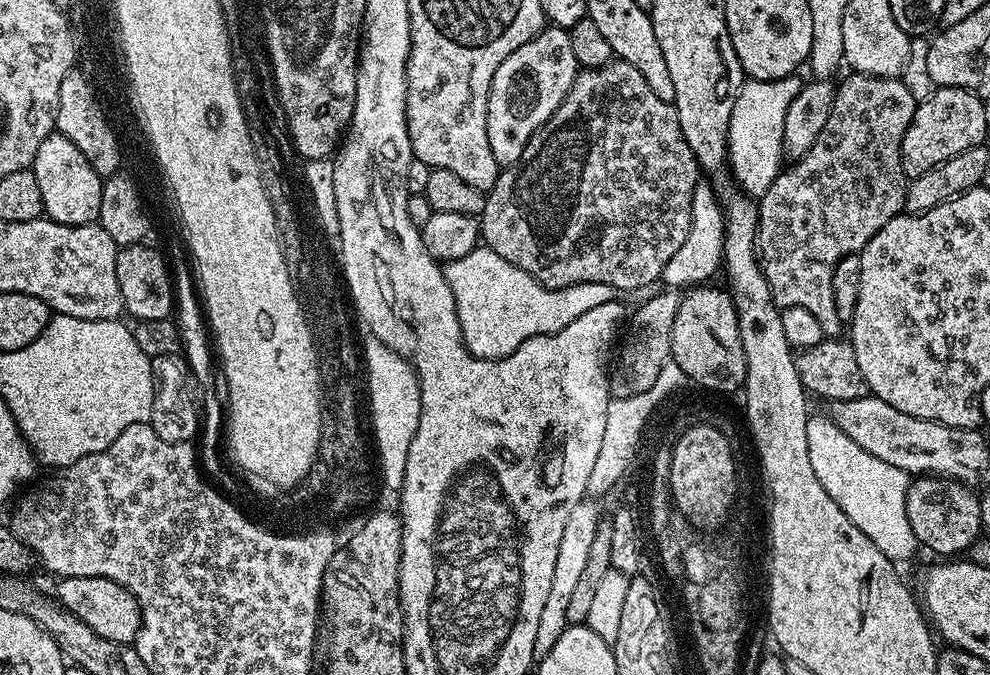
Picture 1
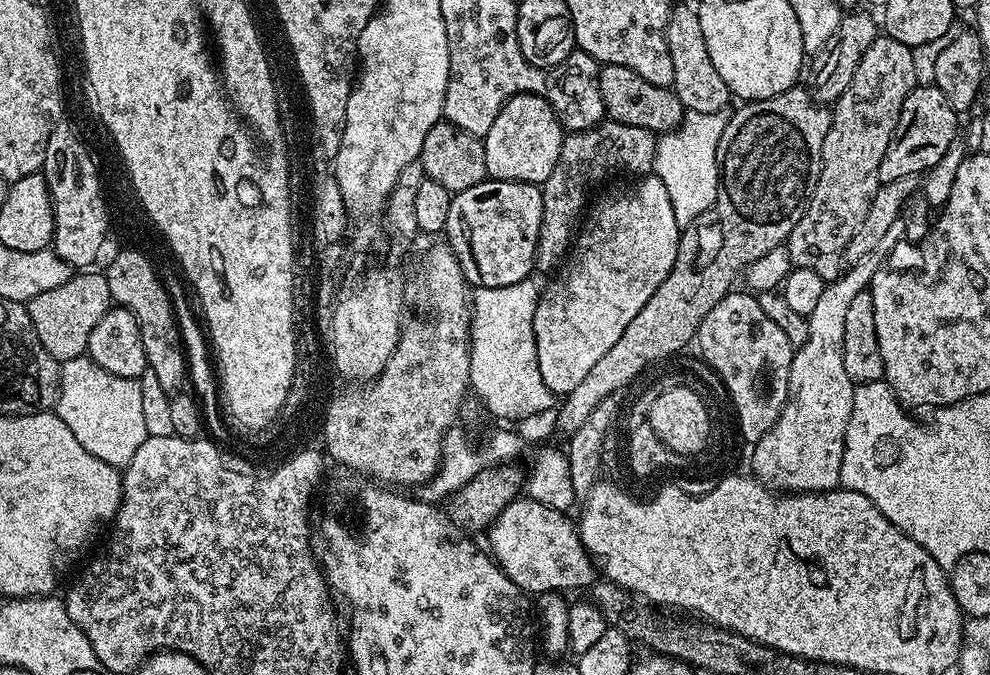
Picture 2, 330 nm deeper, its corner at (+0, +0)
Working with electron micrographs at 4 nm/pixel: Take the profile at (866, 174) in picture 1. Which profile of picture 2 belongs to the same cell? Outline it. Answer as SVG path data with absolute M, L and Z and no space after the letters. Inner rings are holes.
M886 34L877 35L876 40L870 42L870 50L862 54L862 62L858 62L858 70L854 70L850 86L846 86L836 103L831 105L832 121L830 130L826 130L826 138L822 142L820 177L816 180L816 190L808 202L808 209L804 211L802 218L798 218L798 226L794 226L786 241L795 267L814 270L826 282L840 277L846 264L850 238L854 238L854 234L862 226L866 210L870 210L870 202L874 202L874 194L880 189L878 166L882 166L882 154L886 154L886 146L890 146L890 138L894 138L898 114L902 114L902 102L906 102L915 87L917 83L914 78L912 49Z

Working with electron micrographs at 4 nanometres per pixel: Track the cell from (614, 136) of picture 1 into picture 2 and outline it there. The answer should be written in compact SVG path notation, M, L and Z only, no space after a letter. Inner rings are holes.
M610 119L587 128L585 132L565 135L558 162L542 185L542 226L536 247L536 268L539 271L551 273L565 259L592 188L623 172L629 172L632 178L651 173L656 163L657 143L657 137L650 130Z

